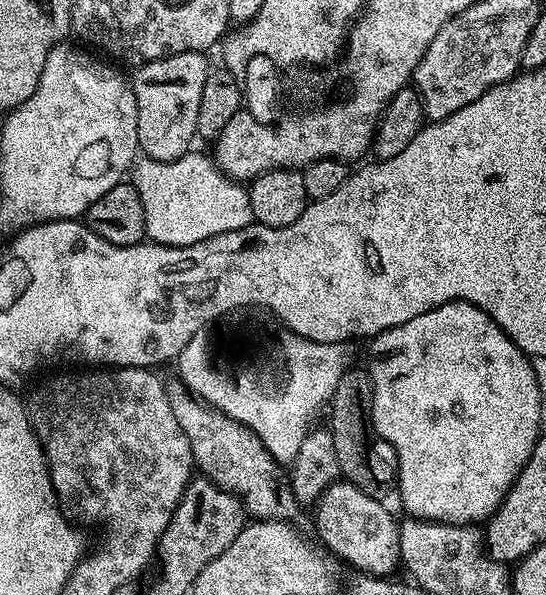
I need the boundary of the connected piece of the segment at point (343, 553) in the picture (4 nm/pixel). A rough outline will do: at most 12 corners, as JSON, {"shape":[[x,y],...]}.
{"shape":[[337,480],[313,506],[336,559],[367,576],[401,562],[397,518]]}

